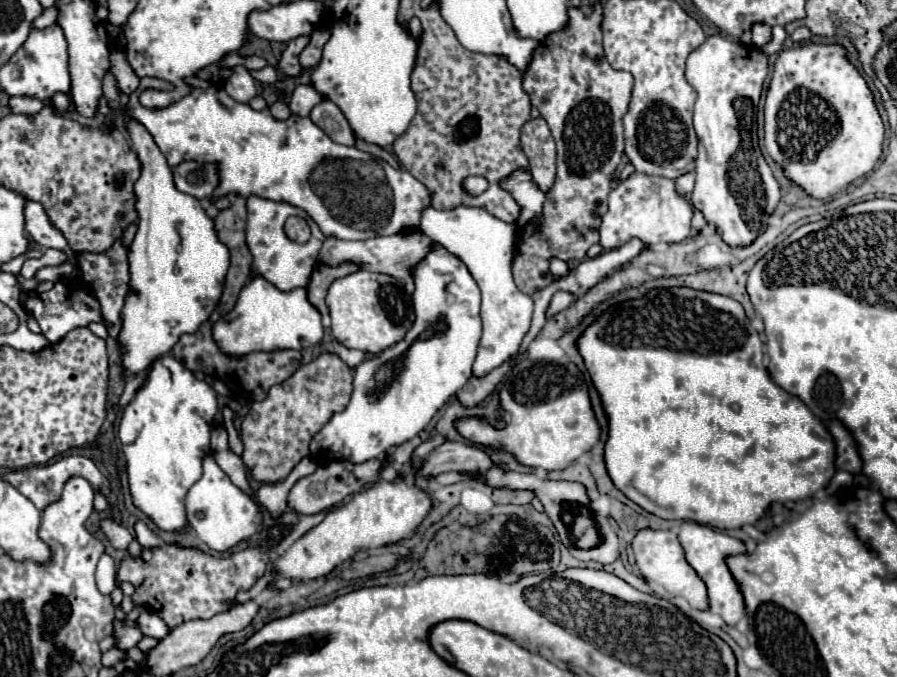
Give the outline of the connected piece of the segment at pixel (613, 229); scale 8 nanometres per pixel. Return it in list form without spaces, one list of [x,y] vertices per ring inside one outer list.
[[[635,171],[629,175],[629,179],[619,183],[619,187],[611,191],[609,211],[603,215],[603,223],[599,229],[599,243],[603,249],[617,249],[633,237],[641,239],[645,245],[653,245],[659,241],[681,243],[691,235],[691,217],[693,207],[683,195],[677,193],[673,179]]]

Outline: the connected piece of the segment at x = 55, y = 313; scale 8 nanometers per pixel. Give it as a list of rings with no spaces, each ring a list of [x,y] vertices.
[[[57,281],[57,283],[53,285],[53,289],[45,291],[43,295],[39,295],[39,293],[35,293],[35,291],[33,291],[33,293],[25,293],[25,295],[21,295],[21,305],[23,305],[23,309],[25,309],[29,315],[35,317],[35,321],[37,321],[39,327],[41,327],[41,333],[47,337],[49,343],[61,341],[71,329],[89,325],[91,321],[95,321],[95,323],[105,323],[105,319],[103,319],[103,315],[101,315],[101,309],[99,309],[97,297],[91,295],[91,291],[89,291],[85,285],[77,283],[77,281],[75,281],[75,287],[73,287],[73,283],[69,283],[69,281]]]

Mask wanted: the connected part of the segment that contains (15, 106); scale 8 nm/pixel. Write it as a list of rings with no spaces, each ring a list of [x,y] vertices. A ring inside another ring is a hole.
[[[11,97],[9,105],[13,113],[23,113],[23,115],[37,115],[43,107],[53,107],[49,99],[37,99],[37,97]]]

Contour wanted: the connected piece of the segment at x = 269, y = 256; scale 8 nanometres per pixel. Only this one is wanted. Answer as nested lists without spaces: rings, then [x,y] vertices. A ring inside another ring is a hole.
[[[255,195],[247,197],[247,211],[249,211],[247,245],[253,253],[253,265],[257,267],[257,271],[281,291],[291,291],[295,287],[307,287],[309,275],[313,271],[313,265],[317,263],[317,255],[319,255],[323,241],[325,241],[325,235],[321,233],[317,223],[299,207],[293,207],[293,205],[283,203],[283,201],[271,201],[271,199],[255,197]],[[291,215],[299,215],[309,223],[311,239],[307,243],[295,243],[293,239],[289,239],[285,235],[283,225],[287,221],[287,217],[291,217]]]

